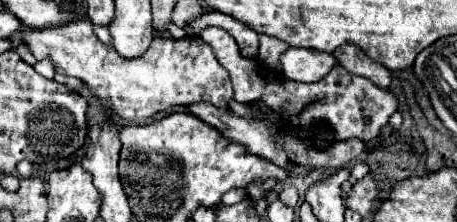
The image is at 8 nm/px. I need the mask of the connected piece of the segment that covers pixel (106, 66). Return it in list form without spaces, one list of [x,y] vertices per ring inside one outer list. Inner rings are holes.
[[[85,16],[65,24],[63,28],[31,30],[23,36],[23,42],[29,44],[37,60],[49,56],[59,74],[83,80],[101,104],[107,104],[115,116],[127,122],[143,122],[159,112],[189,108],[197,102],[209,102],[219,110],[229,110],[227,102],[233,100],[227,70],[215,60],[213,48],[197,36],[181,40],[155,36],[143,56],[123,58],[99,42],[91,20]]]

